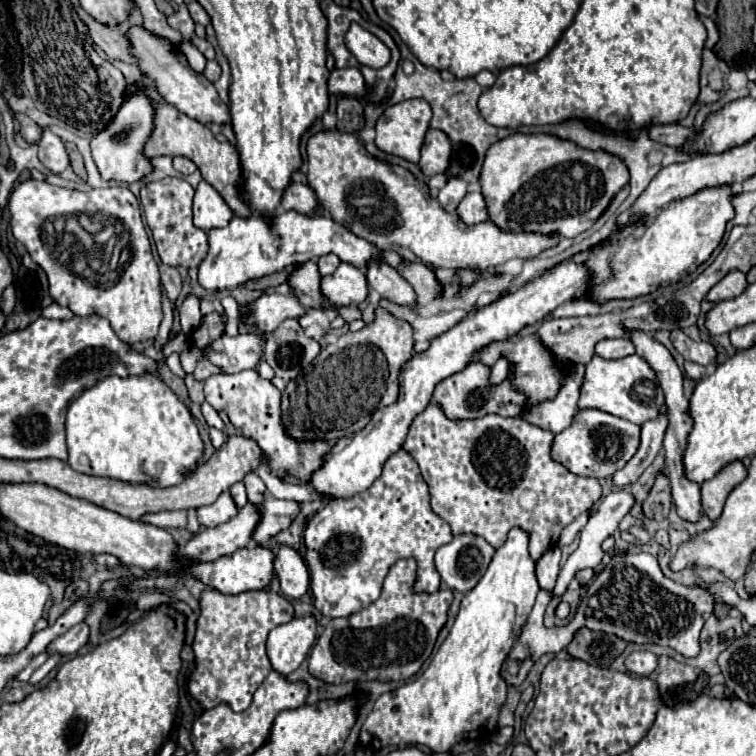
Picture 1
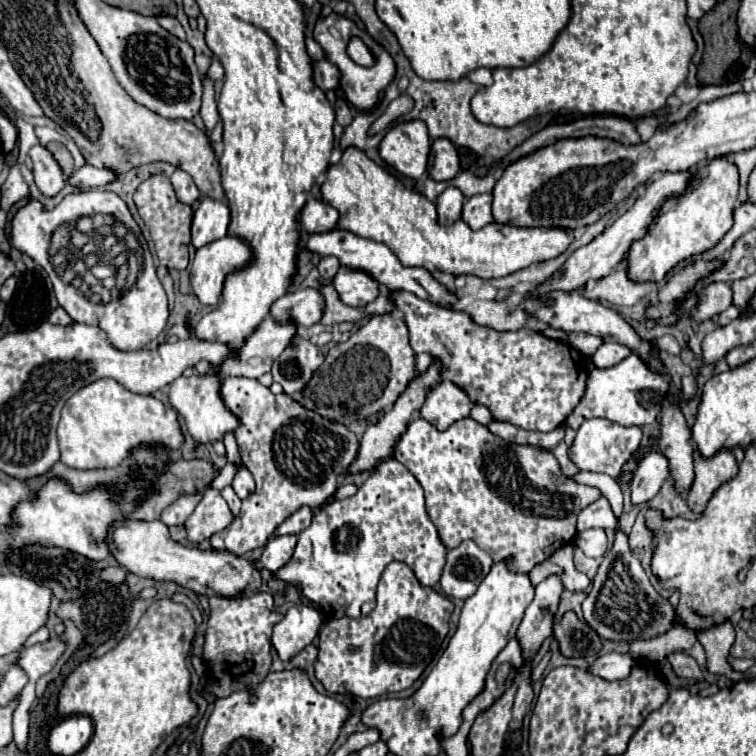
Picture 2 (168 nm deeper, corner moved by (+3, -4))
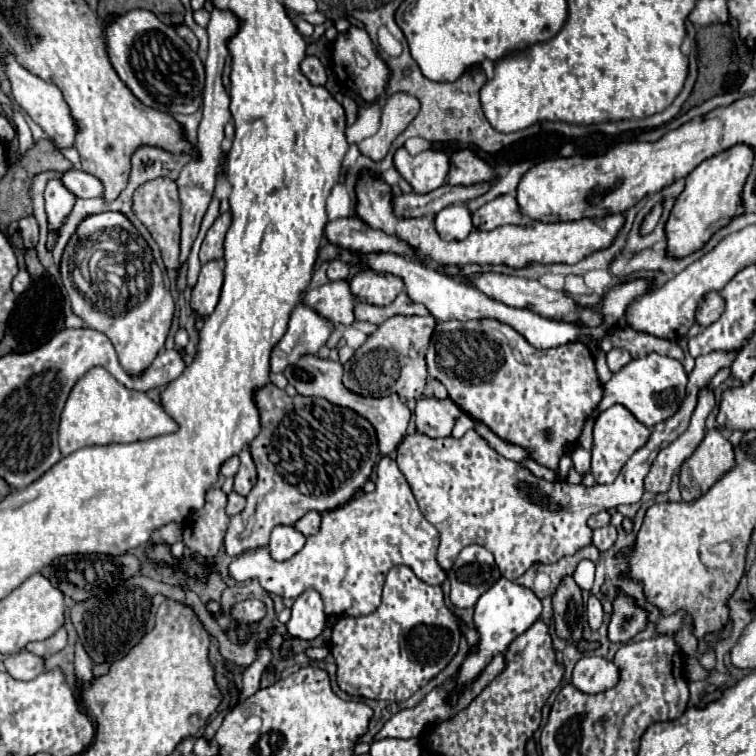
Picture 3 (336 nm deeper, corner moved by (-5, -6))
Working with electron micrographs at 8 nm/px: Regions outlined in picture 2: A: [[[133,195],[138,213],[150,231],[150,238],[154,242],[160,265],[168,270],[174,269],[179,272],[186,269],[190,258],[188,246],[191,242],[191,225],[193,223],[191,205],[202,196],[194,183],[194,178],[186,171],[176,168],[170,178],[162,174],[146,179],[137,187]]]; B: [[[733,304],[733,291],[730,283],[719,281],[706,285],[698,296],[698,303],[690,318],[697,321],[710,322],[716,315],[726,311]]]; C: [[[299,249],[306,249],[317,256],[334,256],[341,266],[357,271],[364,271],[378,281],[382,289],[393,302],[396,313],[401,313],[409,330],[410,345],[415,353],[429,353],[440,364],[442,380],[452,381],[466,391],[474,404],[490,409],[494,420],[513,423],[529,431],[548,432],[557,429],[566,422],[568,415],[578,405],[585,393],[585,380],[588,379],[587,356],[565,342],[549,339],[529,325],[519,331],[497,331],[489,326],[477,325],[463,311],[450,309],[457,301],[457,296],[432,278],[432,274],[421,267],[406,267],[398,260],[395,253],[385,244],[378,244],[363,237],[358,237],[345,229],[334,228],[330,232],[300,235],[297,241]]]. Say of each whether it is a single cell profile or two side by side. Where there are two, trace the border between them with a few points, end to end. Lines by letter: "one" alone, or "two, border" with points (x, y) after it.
A: two, border (170, 178), (177, 197), (190, 206)
B: one
C: two, border (386, 290), (409, 291), (422, 299), (448, 308)

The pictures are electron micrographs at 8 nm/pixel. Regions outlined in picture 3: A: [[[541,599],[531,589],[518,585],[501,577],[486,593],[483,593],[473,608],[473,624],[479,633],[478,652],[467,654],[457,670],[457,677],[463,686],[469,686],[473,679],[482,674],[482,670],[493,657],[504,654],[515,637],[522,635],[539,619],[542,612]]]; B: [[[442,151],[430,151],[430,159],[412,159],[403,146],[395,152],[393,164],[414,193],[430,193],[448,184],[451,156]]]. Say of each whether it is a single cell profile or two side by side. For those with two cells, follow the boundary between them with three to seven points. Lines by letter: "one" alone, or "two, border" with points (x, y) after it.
A: one
B: one

